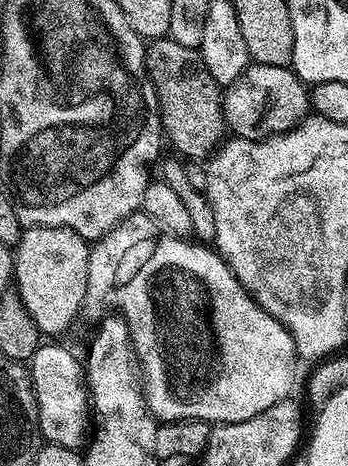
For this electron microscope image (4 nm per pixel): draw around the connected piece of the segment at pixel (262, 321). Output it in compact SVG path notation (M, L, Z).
M142 211L132 213L89 248L89 294L109 301L116 308L113 310L128 322L138 368L146 378L148 409L153 417L161 422L226 424L252 419L279 401L289 400L288 392L296 381L296 344L290 331L244 290L215 248L192 239L184 240L188 239L162 232L154 219Z

